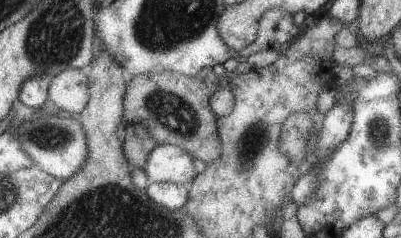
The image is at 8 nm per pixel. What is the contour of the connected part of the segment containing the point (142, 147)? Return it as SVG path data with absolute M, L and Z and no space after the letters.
M140 123L124 126L122 136L125 158L138 168L144 169L149 153L157 146L156 140Z

